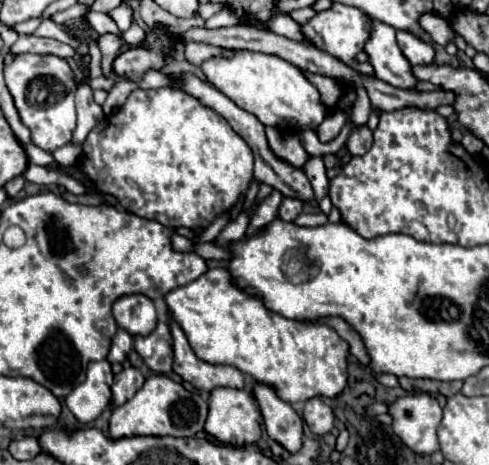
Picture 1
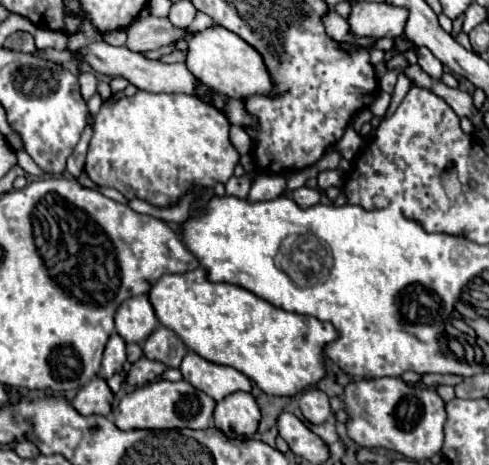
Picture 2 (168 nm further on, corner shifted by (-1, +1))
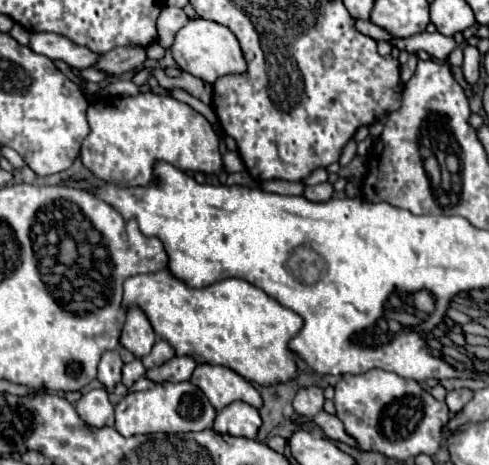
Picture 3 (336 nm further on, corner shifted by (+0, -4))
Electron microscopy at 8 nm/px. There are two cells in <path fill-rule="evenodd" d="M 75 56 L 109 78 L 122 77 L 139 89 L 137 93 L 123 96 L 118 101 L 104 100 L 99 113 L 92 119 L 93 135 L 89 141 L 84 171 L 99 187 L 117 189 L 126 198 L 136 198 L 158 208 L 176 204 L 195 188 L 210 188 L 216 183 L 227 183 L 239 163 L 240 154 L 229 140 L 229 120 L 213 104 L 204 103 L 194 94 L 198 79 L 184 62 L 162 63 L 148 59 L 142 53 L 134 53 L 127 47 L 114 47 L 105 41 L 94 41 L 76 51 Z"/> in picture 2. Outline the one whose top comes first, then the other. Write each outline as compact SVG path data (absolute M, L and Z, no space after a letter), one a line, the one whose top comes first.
M94 41L90 45L83 46L76 51L75 56L94 69L96 73L103 74L109 78L122 77L129 83L135 85L139 90L155 93L186 93L194 94L198 86L198 79L187 69L184 62L162 63L159 60L148 59L142 53L134 53L127 47L114 47L105 41Z
M139 90L133 95L121 97L118 101L112 101L112 99L104 100L99 113L96 114L96 117L92 121L94 123L93 135L89 141L89 150L87 150L87 158L85 158L84 164L84 171L89 176L89 179L99 187L113 187L113 189L117 189L126 198L141 199L142 201L146 201L146 203L150 203L151 206L168 208L168 206L176 204L178 200L182 200L186 193L195 188L213 188L216 183L225 184L231 176L234 176L233 170L239 163L240 154L229 140L230 124L227 116L223 114L222 110L215 108L213 104L204 103L196 94L155 93Z

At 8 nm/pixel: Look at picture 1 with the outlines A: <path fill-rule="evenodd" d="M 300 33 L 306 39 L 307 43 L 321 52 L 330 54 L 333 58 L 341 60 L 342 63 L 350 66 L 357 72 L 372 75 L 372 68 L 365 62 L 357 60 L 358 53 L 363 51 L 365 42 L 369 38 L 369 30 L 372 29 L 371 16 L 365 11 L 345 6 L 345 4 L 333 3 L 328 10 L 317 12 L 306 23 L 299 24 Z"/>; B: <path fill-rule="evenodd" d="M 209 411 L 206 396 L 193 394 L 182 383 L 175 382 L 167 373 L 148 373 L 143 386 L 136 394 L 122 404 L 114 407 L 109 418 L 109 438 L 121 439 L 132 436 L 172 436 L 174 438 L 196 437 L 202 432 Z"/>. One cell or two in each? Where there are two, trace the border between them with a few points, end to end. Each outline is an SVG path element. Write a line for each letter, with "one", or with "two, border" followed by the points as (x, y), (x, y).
A: one
B: one

